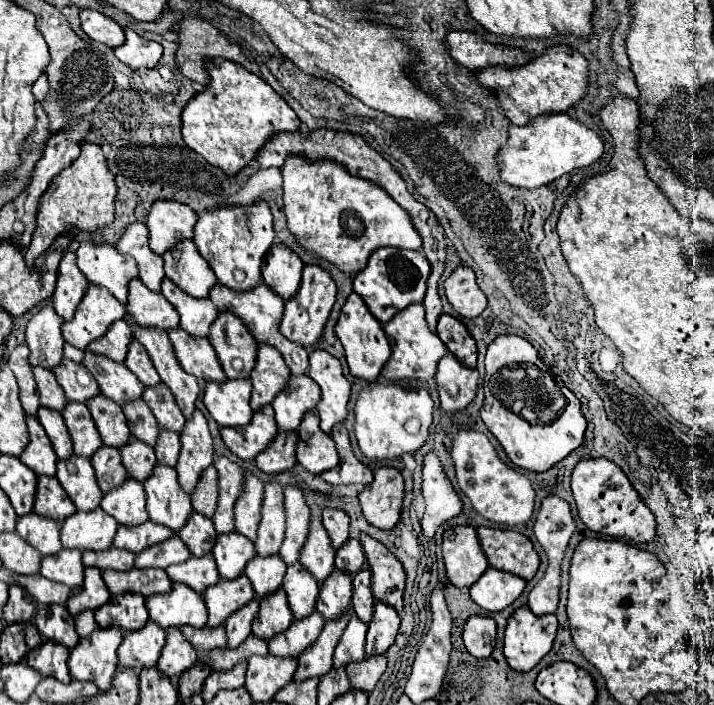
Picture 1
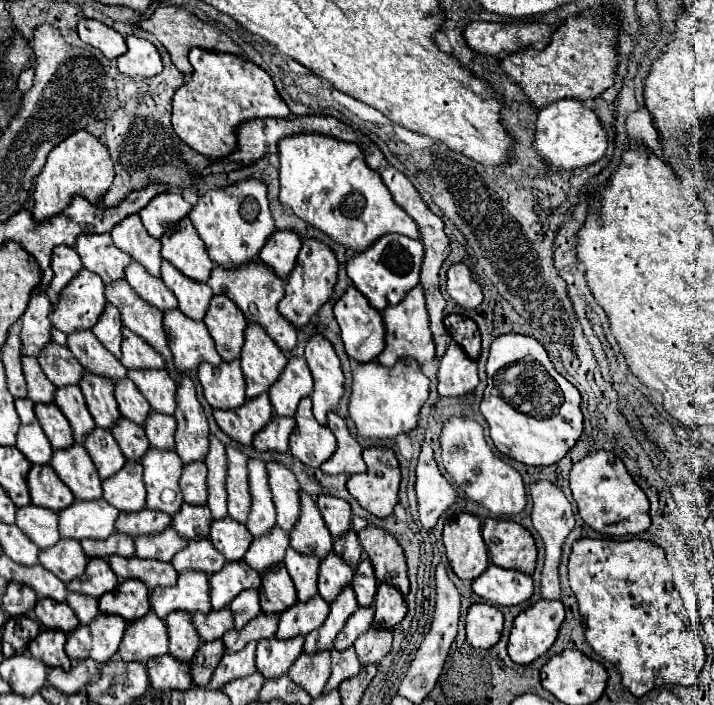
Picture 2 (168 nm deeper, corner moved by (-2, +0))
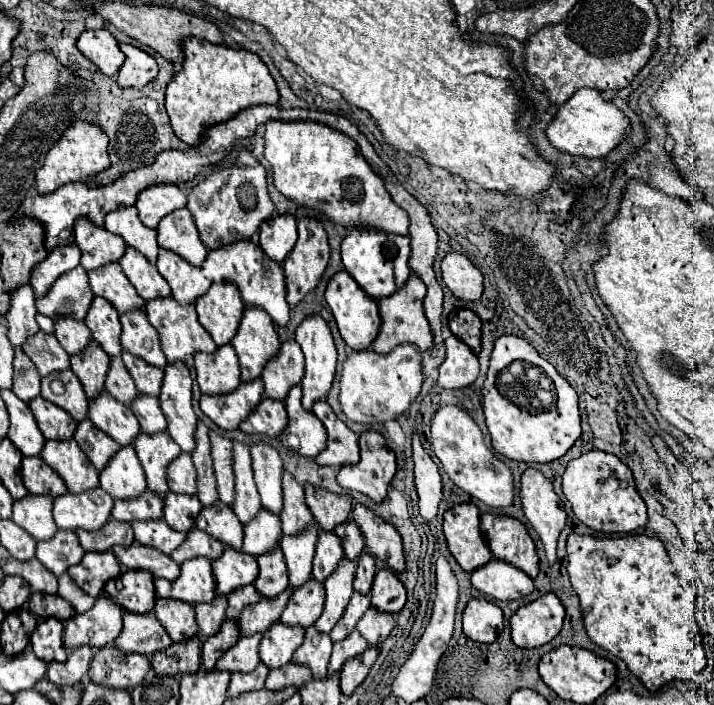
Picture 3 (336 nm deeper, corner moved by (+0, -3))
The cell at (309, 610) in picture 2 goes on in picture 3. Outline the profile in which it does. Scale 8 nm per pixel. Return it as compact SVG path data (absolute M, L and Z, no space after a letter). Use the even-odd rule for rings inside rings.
M316 579L306 581L302 587L294 589L280 621L286 625L300 625L300 627L310 627L316 623L324 609L324 585L316 583Z

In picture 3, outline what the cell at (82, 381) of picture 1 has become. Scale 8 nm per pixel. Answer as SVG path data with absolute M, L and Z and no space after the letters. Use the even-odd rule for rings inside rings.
M38 331L30 335L30 339L26 339L26 343L22 345L22 351L32 359L42 377L50 375L52 371L64 371L70 367L70 355L50 333Z

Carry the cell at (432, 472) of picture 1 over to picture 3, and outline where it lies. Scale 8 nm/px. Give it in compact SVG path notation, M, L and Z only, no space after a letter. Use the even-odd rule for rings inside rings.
M418 433L412 435L412 459L414 459L414 477L416 477L416 489L420 497L420 515L426 521L432 521L438 513L438 505L442 501L442 481L436 463L432 457L424 451L420 445Z

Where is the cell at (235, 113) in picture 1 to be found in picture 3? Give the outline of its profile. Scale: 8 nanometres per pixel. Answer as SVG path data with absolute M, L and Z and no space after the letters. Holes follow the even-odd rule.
M198 37L182 41L182 71L174 73L166 91L166 111L172 129L186 145L198 145L202 131L214 123L228 121L238 111L254 105L278 105L278 87L264 61L246 49L214 45Z

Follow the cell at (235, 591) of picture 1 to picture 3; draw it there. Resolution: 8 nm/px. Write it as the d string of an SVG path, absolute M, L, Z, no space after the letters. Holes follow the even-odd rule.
M224 547L224 553L212 563L216 575L216 593L228 595L236 587L254 583L258 575L256 557L246 555L244 551L234 551L232 547Z

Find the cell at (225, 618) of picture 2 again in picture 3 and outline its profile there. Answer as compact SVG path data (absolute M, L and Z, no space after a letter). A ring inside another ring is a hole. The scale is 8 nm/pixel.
M218 595L210 603L198 603L198 607L194 607L196 623L202 637L210 637L218 631L218 627L226 619L226 607L228 607L228 601L224 595Z

